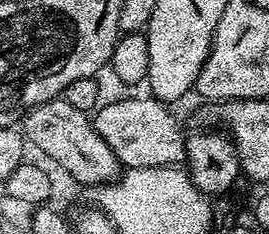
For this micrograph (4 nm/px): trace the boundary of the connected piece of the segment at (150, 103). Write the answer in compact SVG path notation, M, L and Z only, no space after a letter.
M152 96L125 97L122 101L102 104L91 120L99 135L115 151L117 160L126 170L135 167L180 166L185 160L186 130L181 130L177 117L166 102Z

